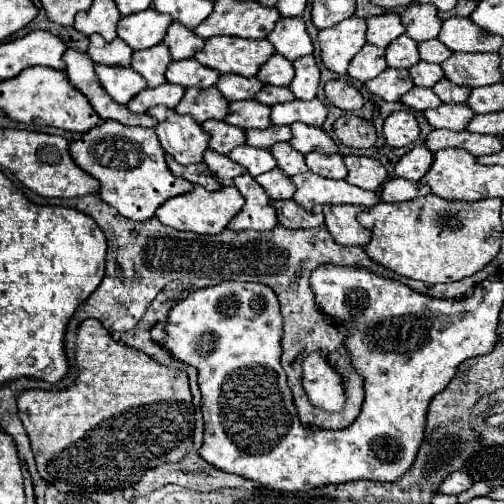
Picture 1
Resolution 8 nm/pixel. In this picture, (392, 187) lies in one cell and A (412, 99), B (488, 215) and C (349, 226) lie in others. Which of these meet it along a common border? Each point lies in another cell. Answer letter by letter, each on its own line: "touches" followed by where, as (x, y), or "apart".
A: apart
B: touches (405, 201)
C: apart

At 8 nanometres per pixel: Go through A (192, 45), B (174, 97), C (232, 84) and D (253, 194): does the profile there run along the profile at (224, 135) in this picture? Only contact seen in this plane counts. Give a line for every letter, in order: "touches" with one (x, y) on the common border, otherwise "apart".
A: apart
B: apart
C: apart
D: apart

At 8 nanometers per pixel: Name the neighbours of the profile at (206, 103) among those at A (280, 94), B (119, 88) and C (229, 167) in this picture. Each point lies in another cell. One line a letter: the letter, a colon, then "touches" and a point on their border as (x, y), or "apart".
A: apart
B: apart
C: apart

